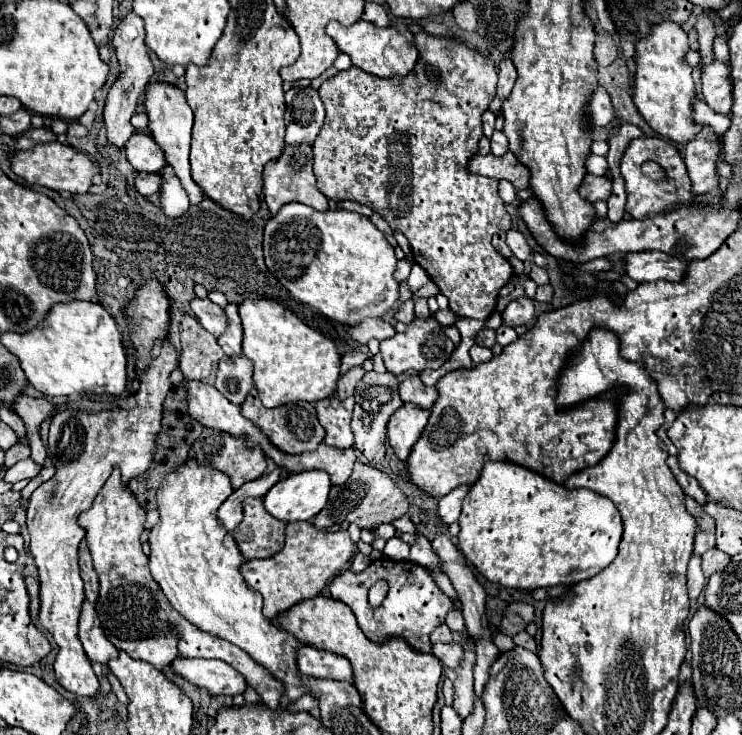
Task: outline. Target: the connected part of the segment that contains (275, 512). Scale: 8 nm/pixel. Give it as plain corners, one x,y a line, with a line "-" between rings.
301,471
281,479
263,497
267,513
279,521
309,521
327,503
331,489
325,471

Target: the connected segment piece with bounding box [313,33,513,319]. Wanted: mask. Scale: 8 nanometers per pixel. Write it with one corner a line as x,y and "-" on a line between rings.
415,35
419,59
405,77
373,77
351,67
325,81
319,97
327,117
313,143
317,189
329,201
357,201
379,213
393,231
403,233
419,263
449,299
459,317
487,319
495,311
499,289
509,283
513,269
491,245
491,237
511,229
511,217
497,193
497,181
469,173
467,163
483,137
481,115
495,97
497,67
475,49
451,37

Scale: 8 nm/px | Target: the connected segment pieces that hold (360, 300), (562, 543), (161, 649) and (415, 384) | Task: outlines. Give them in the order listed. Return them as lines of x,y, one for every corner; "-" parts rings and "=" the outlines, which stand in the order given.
297,201
285,203
285,207
281,207
281,211
265,225
263,255
269,271
295,299
315,307
325,317
343,325
359,325
367,317
381,317
397,301
399,283
393,279
397,265
395,251
387,243
385,235
359,213
351,213
345,209
317,211
=
495,461
485,463
479,479
471,485
463,501
459,527
459,549
487,581
527,591
537,587
575,585
597,575
615,559
623,533
621,515
611,499
605,499
589,489
571,491
521,465
=
169,631
169,635
153,635
153,639
121,641
117,643
117,647
127,651
133,659
151,663
155,669
163,669
179,657
177,631
=
417,375
405,377
399,383
399,395
401,395
401,399
405,403
415,403
415,405
425,407
425,409
429,409
435,403
435,399
437,399
437,391
433,387
423,385

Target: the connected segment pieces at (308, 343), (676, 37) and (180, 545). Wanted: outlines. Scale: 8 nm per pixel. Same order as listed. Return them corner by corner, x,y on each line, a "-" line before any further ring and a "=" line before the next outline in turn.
247,299
239,305
239,317
243,323
243,355
255,365
253,381
263,407
275,409
293,401
315,403
335,391
341,355
331,339
307,327
275,301
=
663,21
661,25
655,25
651,37
641,39
635,45
637,73
633,101
651,129
675,143
687,143
701,131
701,127
693,121
691,97
695,95
695,83
691,77
691,67
685,61
687,51
687,33
681,29
681,25
673,21
=
195,459
185,461
165,475
157,491
159,523
149,531
149,571
171,605
185,619
201,631
247,651
273,677
285,683
285,697
295,701
307,693
301,687
297,669
299,641
263,617
261,593
247,585
239,573
243,555
239,553
233,535
217,523
217,509
231,493
233,487
225,475
211,467
197,465

